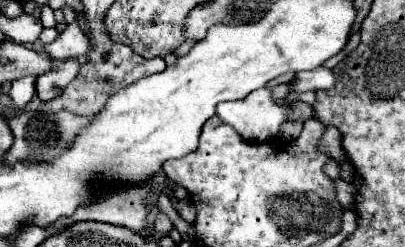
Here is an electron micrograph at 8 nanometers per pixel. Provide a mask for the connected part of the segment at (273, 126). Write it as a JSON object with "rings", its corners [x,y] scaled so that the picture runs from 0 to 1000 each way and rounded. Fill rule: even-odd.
{"rings":[[[642,356],[612,397],[588,413],[543,413],[533,437],[533,462],[548,478],[548,494],[563,494],[593,551],[602,551],[617,575],[657,575],[662,559],[686,559],[686,518],[701,486],[711,486],[711,405],[686,421],[672,397],[672,356]]]}

